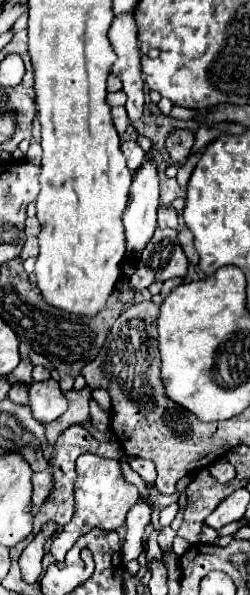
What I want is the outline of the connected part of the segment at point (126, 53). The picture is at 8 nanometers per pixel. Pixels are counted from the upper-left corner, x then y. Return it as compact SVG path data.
M116 16L110 26L108 38L118 56L118 60L112 66L112 74L116 74L122 80L122 90L128 96L128 118L130 122L136 122L142 118L144 112L144 80L140 70L140 46L134 16Z

